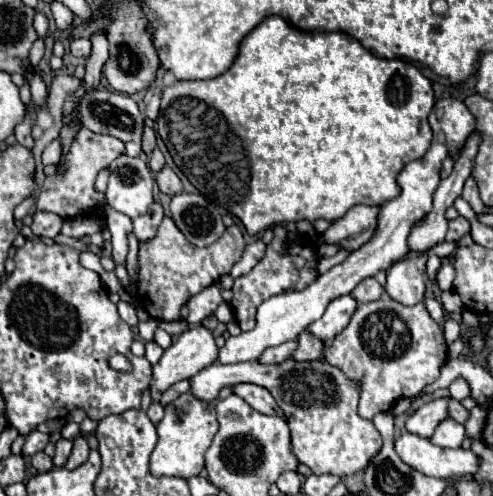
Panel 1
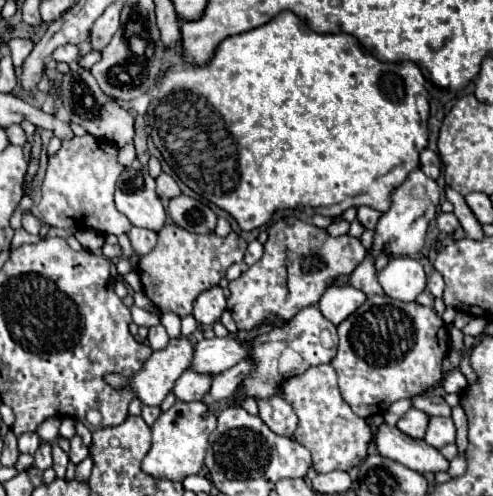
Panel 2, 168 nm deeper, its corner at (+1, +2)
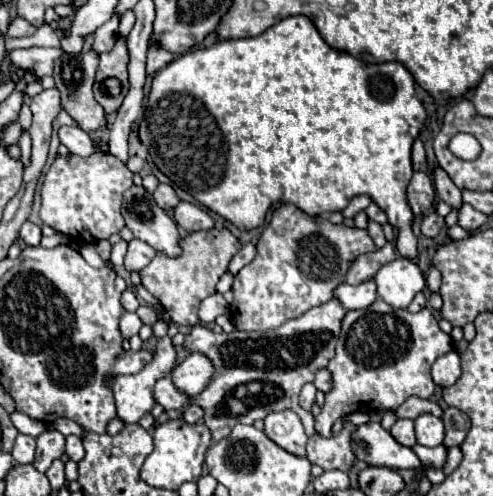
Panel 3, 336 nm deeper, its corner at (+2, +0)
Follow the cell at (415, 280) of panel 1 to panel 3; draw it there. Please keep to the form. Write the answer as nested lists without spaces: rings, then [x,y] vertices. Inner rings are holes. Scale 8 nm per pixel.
[[[397,258],[375,274],[375,284],[381,300],[393,308],[407,308],[415,294],[425,288],[425,278],[417,264],[407,258]]]

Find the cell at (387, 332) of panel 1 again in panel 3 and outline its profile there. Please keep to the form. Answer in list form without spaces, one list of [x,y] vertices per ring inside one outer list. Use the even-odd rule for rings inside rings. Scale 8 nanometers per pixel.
[[[375,300],[371,308],[349,310],[343,318],[335,356],[327,366],[333,386],[325,394],[321,414],[315,418],[315,430],[321,436],[331,436],[331,426],[339,416],[357,410],[395,410],[409,396],[429,398],[435,390],[431,364],[451,350],[453,340],[439,328],[429,306],[411,314],[409,310],[391,308],[383,300]]]

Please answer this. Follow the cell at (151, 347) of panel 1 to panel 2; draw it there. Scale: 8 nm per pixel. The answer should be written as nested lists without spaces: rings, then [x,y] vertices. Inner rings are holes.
[[[160,324],[152,326],[148,332],[148,346],[152,350],[162,350],[162,348],[166,348],[166,344],[168,344],[168,334],[166,334],[164,326],[160,326]]]

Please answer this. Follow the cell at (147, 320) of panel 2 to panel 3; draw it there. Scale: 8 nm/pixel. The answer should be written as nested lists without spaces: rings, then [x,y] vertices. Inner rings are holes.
[[[125,312],[121,316],[121,320],[119,320],[119,330],[121,330],[121,336],[125,340],[129,340],[131,336],[135,336],[141,326],[143,326],[143,322],[139,320],[139,316],[135,312]]]

